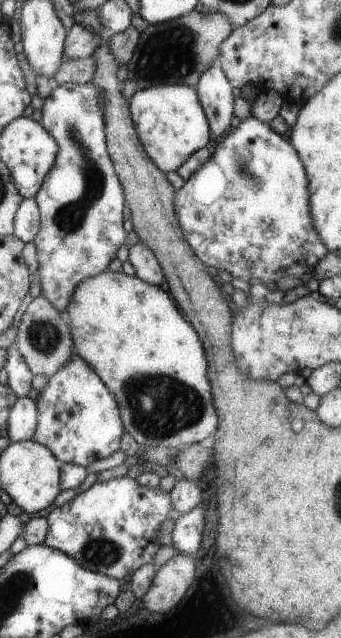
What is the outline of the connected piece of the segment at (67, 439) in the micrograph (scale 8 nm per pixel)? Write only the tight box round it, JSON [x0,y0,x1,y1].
[31,350,124,469]

